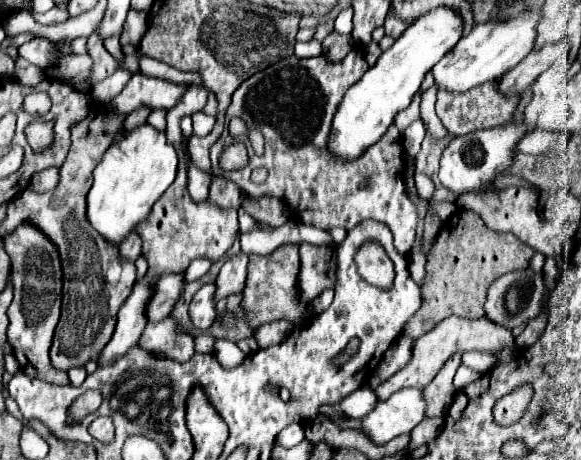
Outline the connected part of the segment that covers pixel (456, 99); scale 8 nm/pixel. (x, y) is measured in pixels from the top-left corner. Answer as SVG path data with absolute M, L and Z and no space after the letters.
M498 82L482 84L480 88L472 88L468 92L438 90L436 114L442 120L442 124L448 128L448 132L452 132L454 136L464 136L478 128L494 128L494 126L502 126L502 124L510 122L518 102L520 102L520 96L504 96L498 90Z

